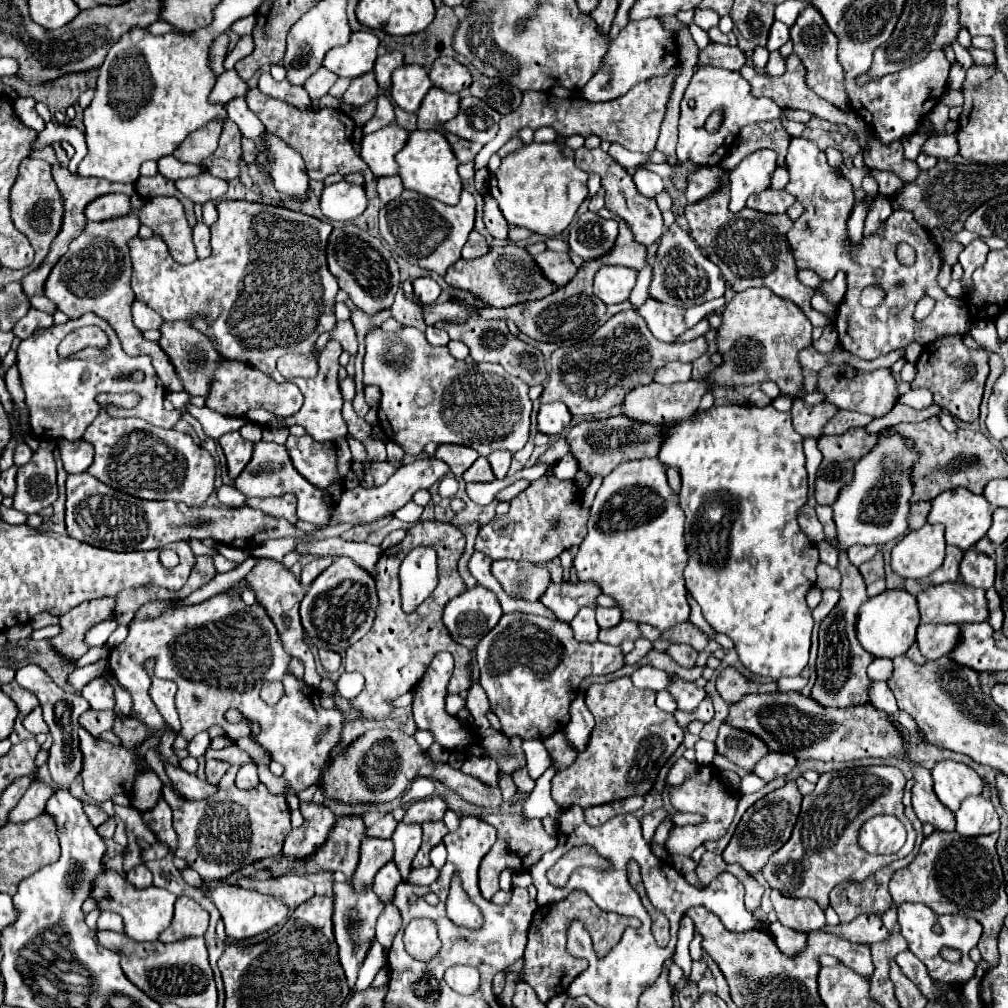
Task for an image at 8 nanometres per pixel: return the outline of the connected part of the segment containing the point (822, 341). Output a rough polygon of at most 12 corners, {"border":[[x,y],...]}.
{"border":[[833,326],[823,330],[815,342],[819,352],[827,354],[837,346],[837,332]]}

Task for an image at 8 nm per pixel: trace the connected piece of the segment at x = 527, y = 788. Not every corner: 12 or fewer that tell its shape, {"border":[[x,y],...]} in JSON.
{"border":[[527,768],[513,776],[517,790],[531,794],[535,780],[527,774]]}

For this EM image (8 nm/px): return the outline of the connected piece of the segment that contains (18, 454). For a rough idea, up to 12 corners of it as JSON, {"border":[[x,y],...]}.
{"border":[[25,442],[15,448],[15,466],[27,464],[33,456],[31,448]]}

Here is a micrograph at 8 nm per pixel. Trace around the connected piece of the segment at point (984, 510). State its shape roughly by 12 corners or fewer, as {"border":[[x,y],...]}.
{"border":[[965,488],[939,494],[927,522],[965,552],[987,534],[993,508]]}

